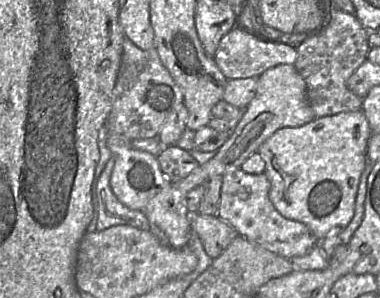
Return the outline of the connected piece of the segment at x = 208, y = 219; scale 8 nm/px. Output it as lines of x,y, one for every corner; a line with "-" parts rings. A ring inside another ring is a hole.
193,214
192,231
200,238
206,253
212,259
220,256
238,236
237,231
218,215

